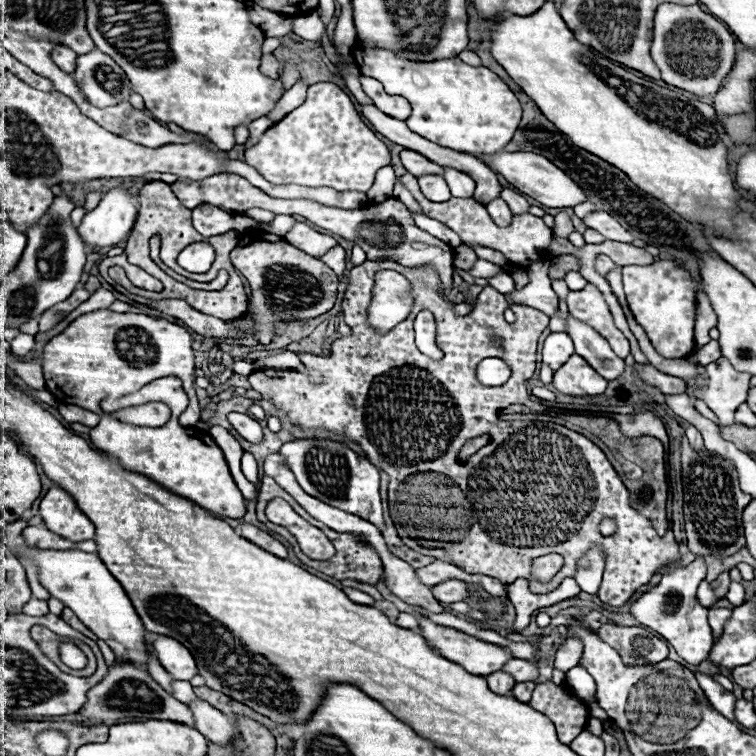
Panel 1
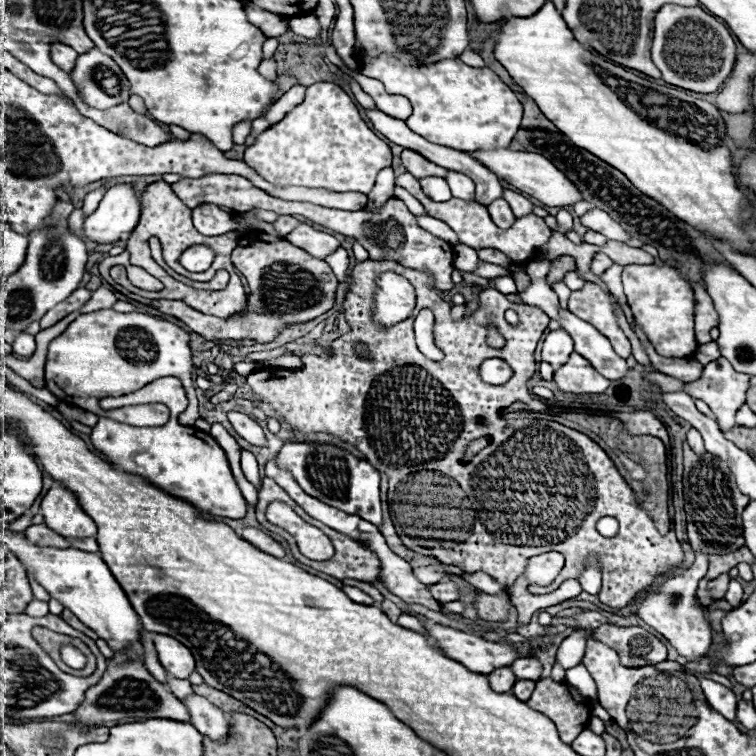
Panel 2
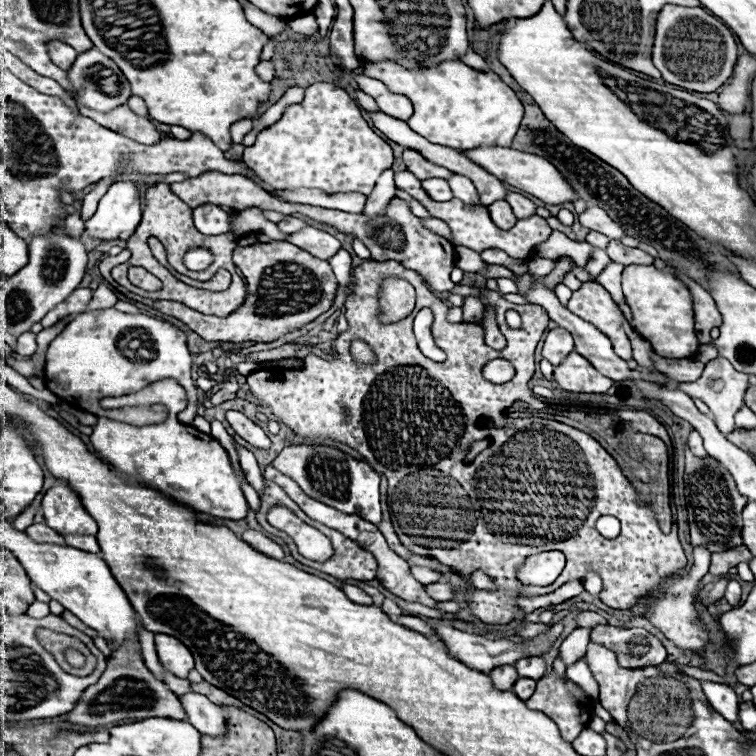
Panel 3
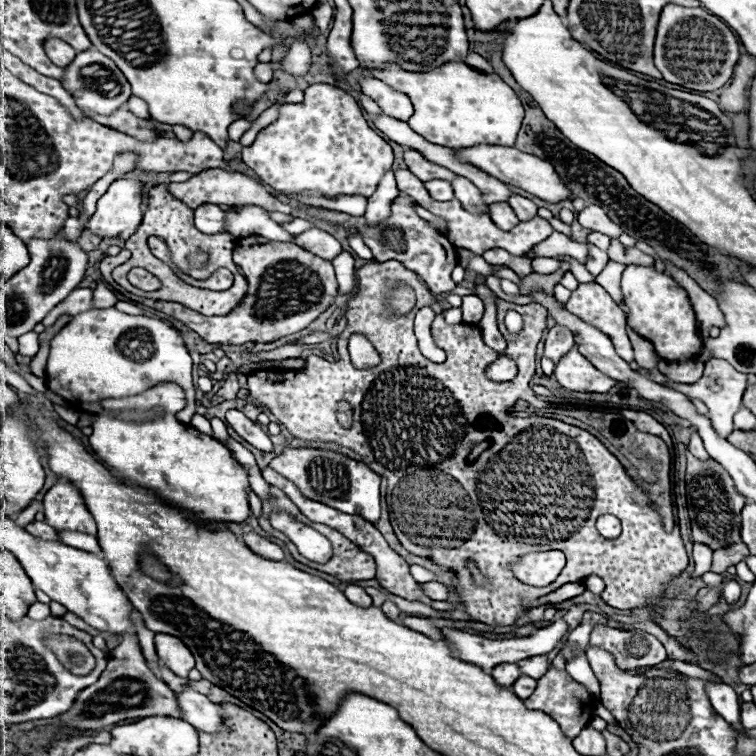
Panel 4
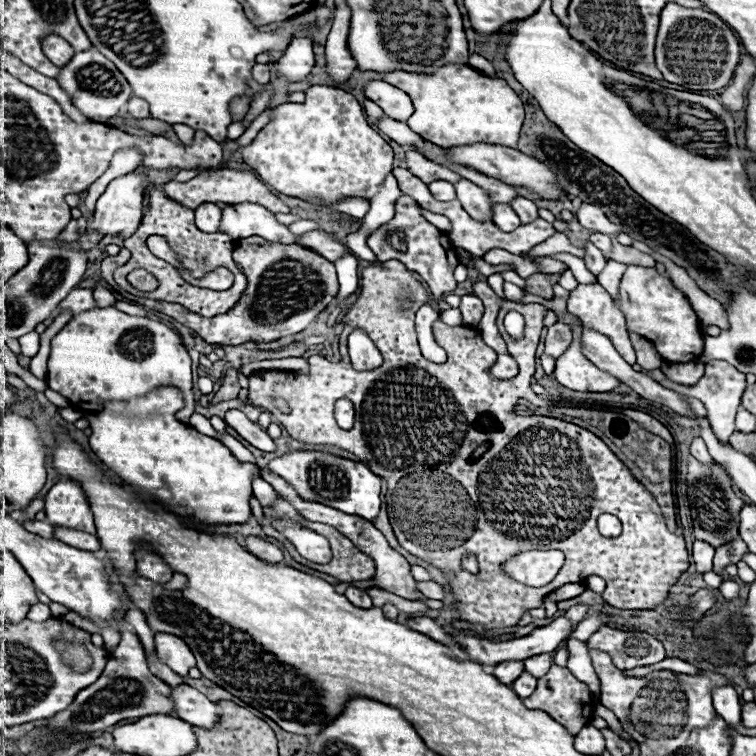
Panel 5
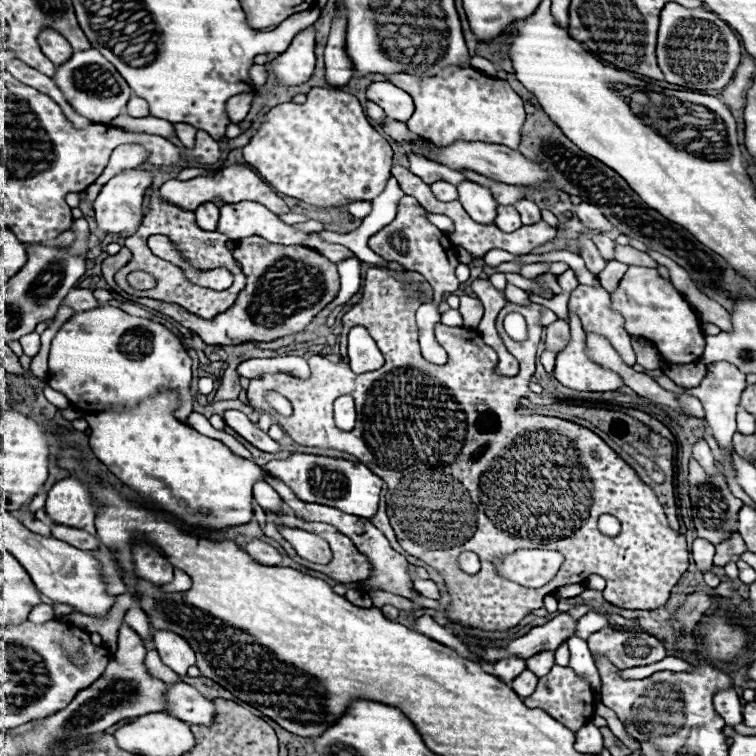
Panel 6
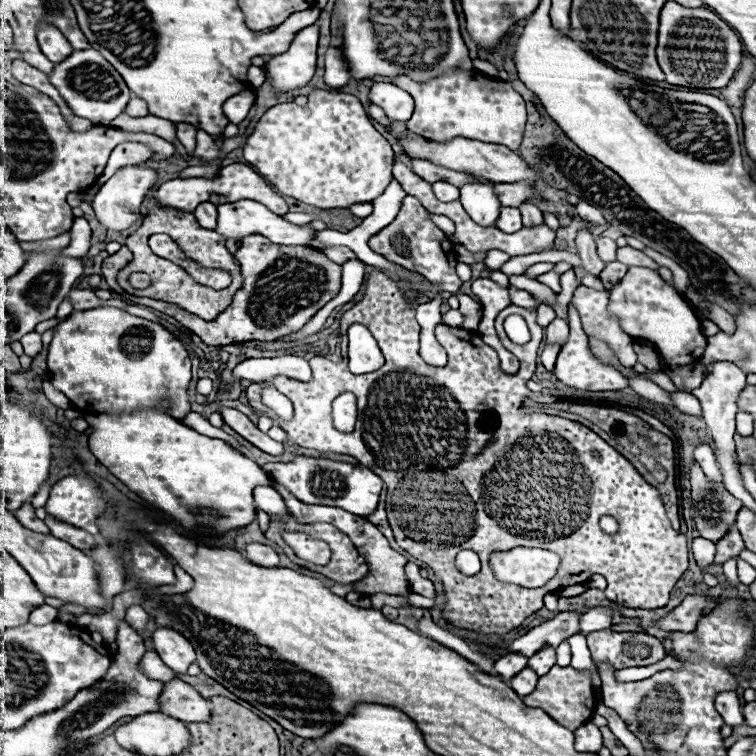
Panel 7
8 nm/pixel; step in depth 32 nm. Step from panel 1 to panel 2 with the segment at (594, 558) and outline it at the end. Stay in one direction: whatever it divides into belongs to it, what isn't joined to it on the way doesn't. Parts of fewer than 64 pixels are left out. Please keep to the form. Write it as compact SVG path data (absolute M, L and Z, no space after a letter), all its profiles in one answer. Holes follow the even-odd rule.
M588 562L586 570L582 572L582 576L578 580L580 580L584 592L598 594L600 592L600 570L598 570L598 564L596 562Z

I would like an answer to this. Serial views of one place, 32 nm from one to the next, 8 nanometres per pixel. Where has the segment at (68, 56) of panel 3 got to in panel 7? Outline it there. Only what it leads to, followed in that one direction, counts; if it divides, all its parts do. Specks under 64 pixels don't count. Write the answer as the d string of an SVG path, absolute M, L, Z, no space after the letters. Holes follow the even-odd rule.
M40 22L40 26L38 26L38 42L40 42L42 52L54 64L56 64L56 60L64 60L64 56L72 54L72 46L64 38L64 34L56 26L52 26L48 22Z

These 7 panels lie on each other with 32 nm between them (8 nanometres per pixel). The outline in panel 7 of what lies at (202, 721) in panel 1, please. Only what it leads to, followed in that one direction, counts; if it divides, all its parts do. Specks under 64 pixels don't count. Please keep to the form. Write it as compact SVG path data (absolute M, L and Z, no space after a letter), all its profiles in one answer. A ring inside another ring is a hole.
M174 678L160 692L160 712L182 722L204 722L212 712L212 702L202 698L190 684Z

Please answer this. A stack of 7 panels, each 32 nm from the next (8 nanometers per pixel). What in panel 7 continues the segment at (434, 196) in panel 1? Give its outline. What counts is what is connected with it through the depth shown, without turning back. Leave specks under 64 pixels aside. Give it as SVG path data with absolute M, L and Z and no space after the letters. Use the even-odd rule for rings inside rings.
M444 181L432 184L436 198L442 202L452 202L459 199L460 192L456 186Z

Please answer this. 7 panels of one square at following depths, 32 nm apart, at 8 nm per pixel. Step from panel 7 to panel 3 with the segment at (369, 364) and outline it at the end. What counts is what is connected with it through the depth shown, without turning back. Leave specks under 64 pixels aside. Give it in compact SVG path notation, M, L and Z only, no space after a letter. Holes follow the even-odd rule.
M360 338L352 340L352 350L350 352L352 352L352 358L354 358L356 364L376 364L378 362L370 344L360 340Z

